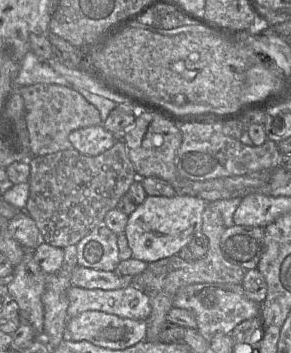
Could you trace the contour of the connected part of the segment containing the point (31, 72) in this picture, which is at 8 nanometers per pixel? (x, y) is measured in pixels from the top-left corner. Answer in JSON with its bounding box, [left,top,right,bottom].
[17,50,74,89]

